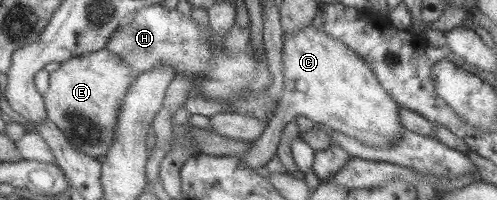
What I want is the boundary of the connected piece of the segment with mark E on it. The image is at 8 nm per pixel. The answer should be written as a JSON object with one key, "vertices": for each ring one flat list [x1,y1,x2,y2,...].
{"vertices":[[108,47,73,57,49,73,49,88,44,94,48,119,62,129,77,150,94,158,108,157,125,96,140,75]]}

